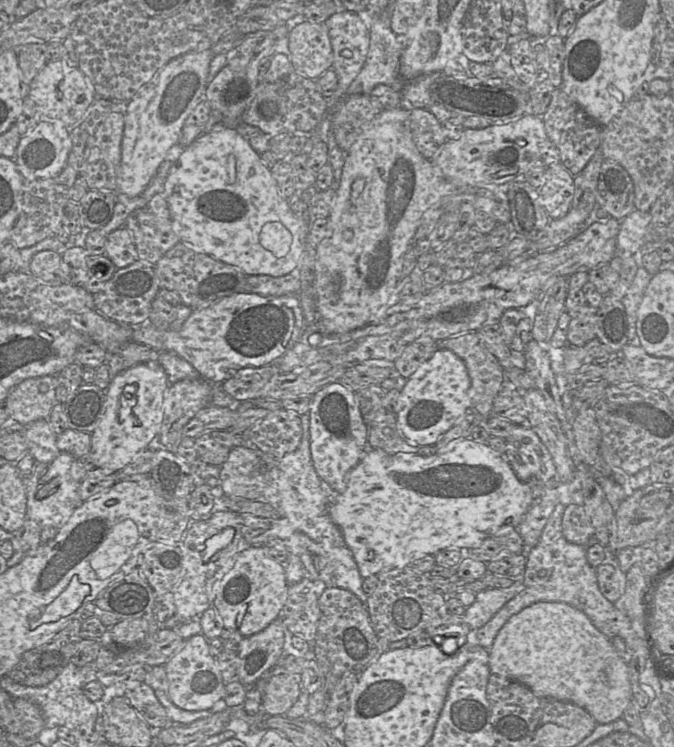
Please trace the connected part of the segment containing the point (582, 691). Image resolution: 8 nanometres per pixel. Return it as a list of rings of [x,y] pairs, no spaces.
[[[537,602],[513,615],[498,632],[491,648],[489,649],[489,668],[491,673],[519,682],[528,687],[537,696],[552,698],[562,702],[571,702],[584,708],[591,714],[597,724],[608,724],[622,718],[632,698],[628,665],[615,650],[611,639],[601,633],[585,613],[562,602]]]

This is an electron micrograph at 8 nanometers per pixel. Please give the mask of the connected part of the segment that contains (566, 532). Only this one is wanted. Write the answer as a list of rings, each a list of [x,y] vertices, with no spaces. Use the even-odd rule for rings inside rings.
[[[576,503],[565,506],[562,517],[562,534],[568,542],[576,545],[588,546],[591,543],[598,543],[594,540],[594,529],[583,505]]]

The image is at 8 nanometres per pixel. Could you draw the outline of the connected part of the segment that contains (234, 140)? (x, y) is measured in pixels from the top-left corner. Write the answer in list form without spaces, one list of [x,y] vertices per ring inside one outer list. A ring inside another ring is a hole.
[[[223,122],[211,131],[202,133],[183,149],[172,165],[163,191],[173,227],[179,240],[213,258],[238,267],[247,276],[269,275],[281,277],[300,269],[305,251],[308,227],[290,208],[288,200],[279,192],[269,167],[235,126]]]

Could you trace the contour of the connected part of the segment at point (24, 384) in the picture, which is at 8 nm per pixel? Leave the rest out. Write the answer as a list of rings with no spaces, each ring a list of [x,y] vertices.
[[[57,375],[27,378],[15,386],[5,399],[11,422],[28,425],[48,419],[56,398]]]

